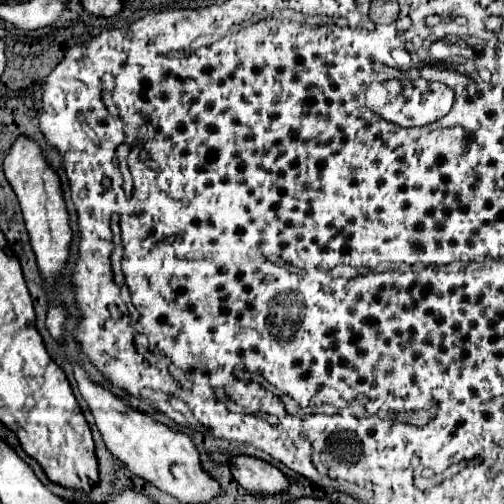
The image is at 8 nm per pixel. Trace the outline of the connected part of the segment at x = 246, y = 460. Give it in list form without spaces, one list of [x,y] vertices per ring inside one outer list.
[[[232,456],[232,476],[250,494],[278,494],[288,488],[288,480],[278,468],[254,456]]]

